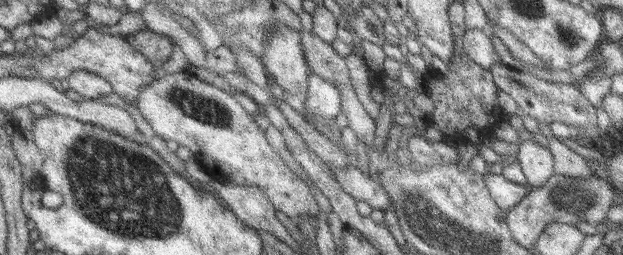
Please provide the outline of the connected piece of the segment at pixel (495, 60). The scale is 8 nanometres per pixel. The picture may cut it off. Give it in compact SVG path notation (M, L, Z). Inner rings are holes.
M465 29L462 34L462 48L466 56L475 65L483 69L499 63L499 56L494 52L488 33L481 29Z

